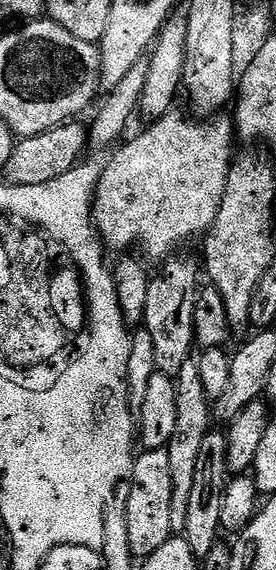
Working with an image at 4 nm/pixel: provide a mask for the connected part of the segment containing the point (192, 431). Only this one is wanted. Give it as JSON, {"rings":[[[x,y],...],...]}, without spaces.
{"rings":[[[194,358],[181,365],[181,373],[174,376],[177,393],[177,427],[167,443],[169,453],[169,473],[173,485],[173,497],[169,505],[169,525],[172,532],[181,533],[185,529],[185,517],[189,514],[189,492],[193,489],[193,473],[197,471],[197,453],[201,453],[201,441],[205,441],[213,423],[213,407],[202,384],[201,369]]]}

